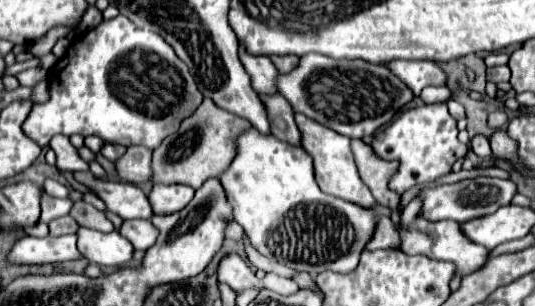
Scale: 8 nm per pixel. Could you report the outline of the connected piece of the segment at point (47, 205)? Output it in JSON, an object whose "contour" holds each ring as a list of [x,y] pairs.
{"contour":[[[45,191],[43,193],[45,193],[45,198],[41,202],[41,222],[51,222],[51,218],[69,214],[69,210],[73,208],[73,200],[69,200],[69,198],[57,200],[57,198],[51,198]]]}

